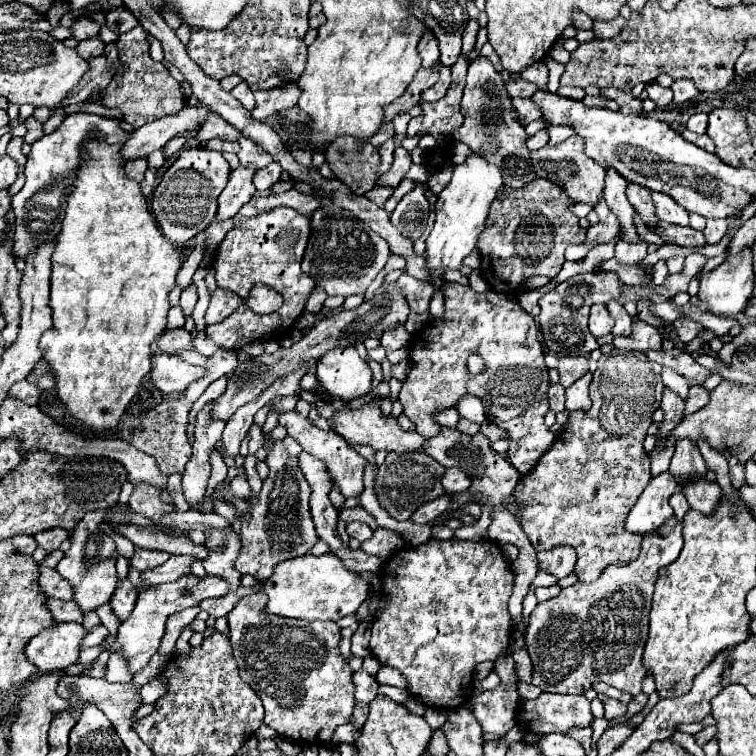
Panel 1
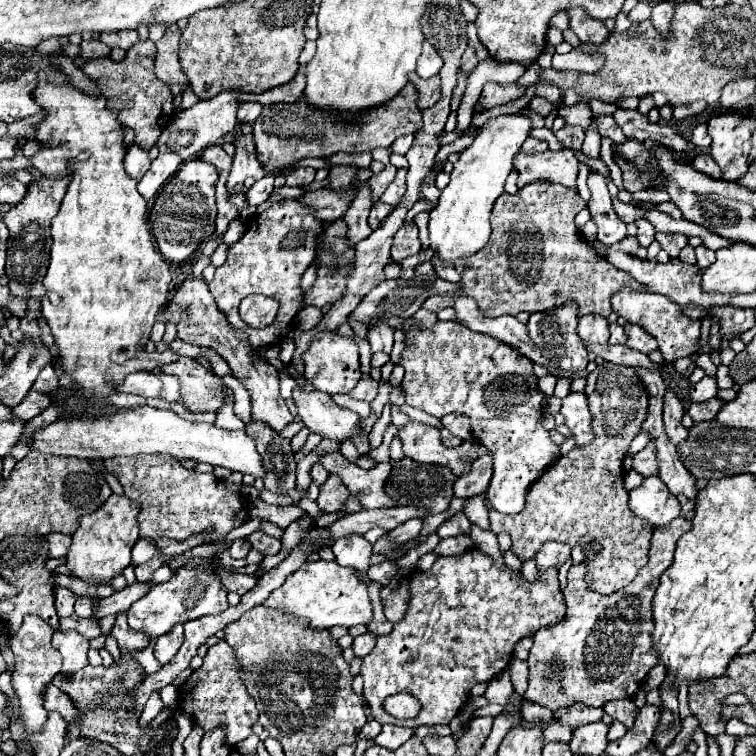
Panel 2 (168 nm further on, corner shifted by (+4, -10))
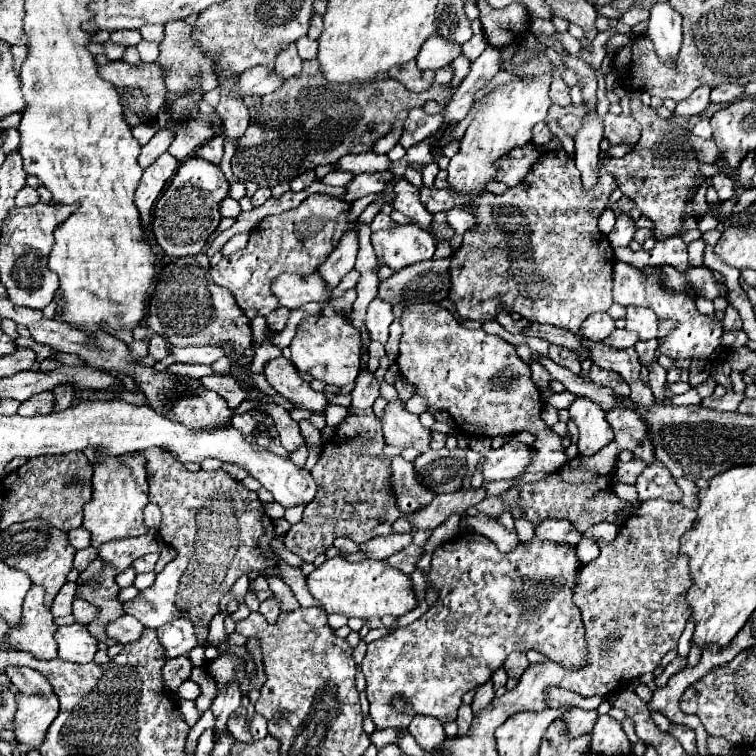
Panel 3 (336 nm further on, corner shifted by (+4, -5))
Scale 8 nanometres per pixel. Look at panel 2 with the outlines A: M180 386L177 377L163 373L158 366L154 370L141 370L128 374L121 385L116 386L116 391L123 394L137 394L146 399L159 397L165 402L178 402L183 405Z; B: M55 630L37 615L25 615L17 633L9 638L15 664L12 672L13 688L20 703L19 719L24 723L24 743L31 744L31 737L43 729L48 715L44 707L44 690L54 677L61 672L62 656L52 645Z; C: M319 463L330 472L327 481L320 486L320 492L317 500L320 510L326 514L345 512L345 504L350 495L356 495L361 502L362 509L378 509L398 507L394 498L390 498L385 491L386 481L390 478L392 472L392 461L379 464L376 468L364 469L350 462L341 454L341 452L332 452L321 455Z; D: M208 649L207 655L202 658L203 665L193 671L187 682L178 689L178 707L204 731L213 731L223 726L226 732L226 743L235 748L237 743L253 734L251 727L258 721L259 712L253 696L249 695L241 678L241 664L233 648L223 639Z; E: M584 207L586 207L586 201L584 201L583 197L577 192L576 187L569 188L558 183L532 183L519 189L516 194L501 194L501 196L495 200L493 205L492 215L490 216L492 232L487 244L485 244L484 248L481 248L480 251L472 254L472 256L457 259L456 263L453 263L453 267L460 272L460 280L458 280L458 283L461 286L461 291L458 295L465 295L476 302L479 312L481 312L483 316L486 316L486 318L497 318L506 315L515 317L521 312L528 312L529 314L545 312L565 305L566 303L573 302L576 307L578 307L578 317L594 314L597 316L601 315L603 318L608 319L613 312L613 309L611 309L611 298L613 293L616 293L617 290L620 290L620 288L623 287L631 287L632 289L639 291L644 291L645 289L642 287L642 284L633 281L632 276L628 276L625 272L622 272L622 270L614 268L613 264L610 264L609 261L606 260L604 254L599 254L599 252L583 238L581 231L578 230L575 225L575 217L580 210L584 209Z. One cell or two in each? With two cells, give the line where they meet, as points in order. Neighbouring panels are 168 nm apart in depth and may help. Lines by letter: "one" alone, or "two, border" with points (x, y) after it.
A: two, border (149, 372), (153, 373), (161, 382), (159, 396)
B: one
C: two, border (330, 474), (335, 473), (350, 494)
D: one
E: one

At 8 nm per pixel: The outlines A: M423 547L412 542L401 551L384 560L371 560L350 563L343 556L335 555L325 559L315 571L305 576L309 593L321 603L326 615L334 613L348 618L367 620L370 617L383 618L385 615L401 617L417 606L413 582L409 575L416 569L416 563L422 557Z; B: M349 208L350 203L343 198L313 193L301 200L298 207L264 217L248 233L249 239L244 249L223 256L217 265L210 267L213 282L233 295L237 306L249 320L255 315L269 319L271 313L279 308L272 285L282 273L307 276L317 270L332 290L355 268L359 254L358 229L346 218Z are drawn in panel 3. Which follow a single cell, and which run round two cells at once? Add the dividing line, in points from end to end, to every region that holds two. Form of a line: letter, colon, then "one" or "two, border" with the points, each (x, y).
A: two, border (384, 560), (389, 566), (409, 574)
B: two, border (354, 226), (350, 227), (340, 237), (332, 251), (316, 269)

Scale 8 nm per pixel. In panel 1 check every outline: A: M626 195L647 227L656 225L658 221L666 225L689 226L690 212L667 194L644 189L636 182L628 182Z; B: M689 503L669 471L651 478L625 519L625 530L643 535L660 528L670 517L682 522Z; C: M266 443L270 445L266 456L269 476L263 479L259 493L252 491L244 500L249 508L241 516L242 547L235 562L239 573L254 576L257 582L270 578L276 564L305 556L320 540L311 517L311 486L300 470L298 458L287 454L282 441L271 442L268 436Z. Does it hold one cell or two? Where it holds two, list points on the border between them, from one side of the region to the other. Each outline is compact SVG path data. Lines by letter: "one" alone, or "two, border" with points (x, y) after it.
A: two, border (652, 191), (650, 197), (655, 217), (658, 220)
B: two, border (680, 489), (668, 499), (673, 515)
C: one

